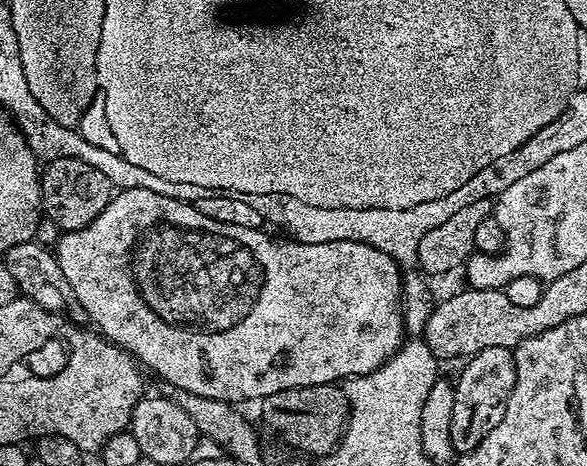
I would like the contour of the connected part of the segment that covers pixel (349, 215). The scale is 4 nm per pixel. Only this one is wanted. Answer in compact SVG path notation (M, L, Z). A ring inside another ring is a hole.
M185 184L174 186L173 191L180 200L194 202L211 197L213 194L239 199L257 211L266 224L271 223L279 227L285 232L282 234L290 240L301 242L303 245L339 241L362 242L394 259L396 264L405 271L412 270L417 261L403 261L403 253L399 253L399 249L407 249L407 253L410 253L415 252L420 245L417 241L415 241L416 245L411 245L411 237L415 237L415 233L411 233L411 213L423 213L423 209L435 209L435 205L439 205L439 201L446 200L447 196L443 193L437 197L431 197L431 200L419 201L407 206L329 206L314 205L283 190L247 192L230 189L227 186Z

